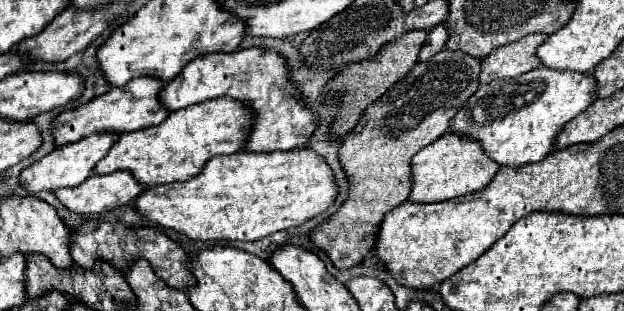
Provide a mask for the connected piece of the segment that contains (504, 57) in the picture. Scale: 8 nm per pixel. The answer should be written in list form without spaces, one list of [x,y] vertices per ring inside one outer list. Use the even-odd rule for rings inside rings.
[[[537,33],[523,37],[521,41],[515,41],[511,45],[503,45],[501,49],[495,49],[481,63],[479,83],[489,83],[499,77],[517,77],[539,67],[541,61],[537,59],[535,51],[545,39],[547,35]]]

